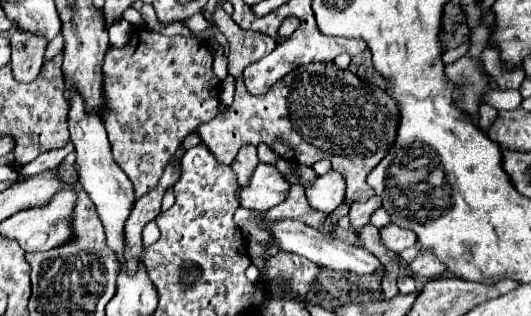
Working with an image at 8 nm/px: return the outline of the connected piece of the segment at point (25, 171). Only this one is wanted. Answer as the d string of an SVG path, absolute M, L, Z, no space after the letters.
M68 143L66 147L62 147L62 149L54 149L47 152L44 152L38 156L38 159L34 159L28 167L24 165L22 169L20 169L20 175L30 175L30 171L44 171L44 169L50 169L50 167L54 167L56 163L60 163L68 153L72 153L74 149L72 149L72 145Z

